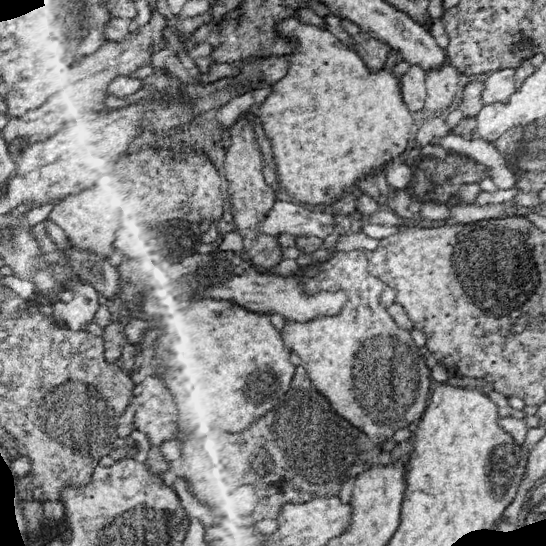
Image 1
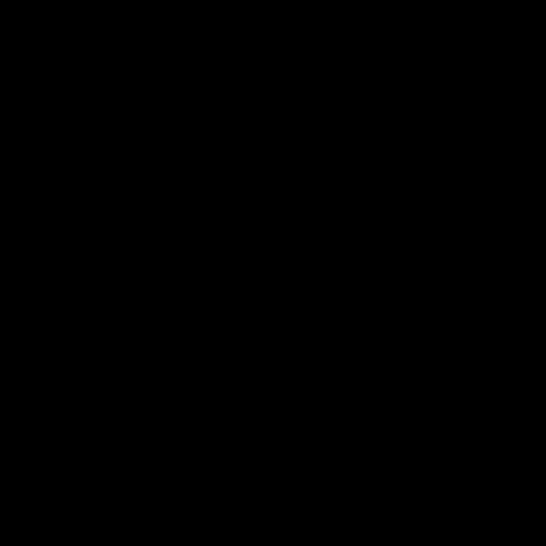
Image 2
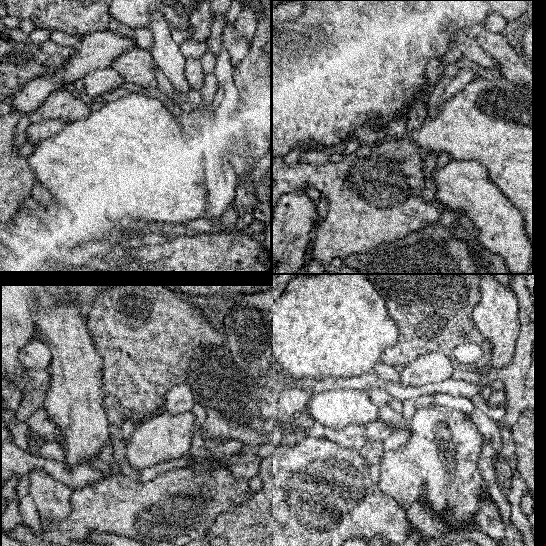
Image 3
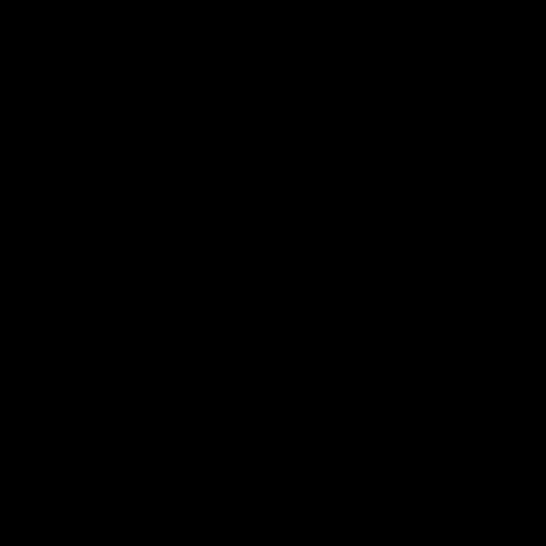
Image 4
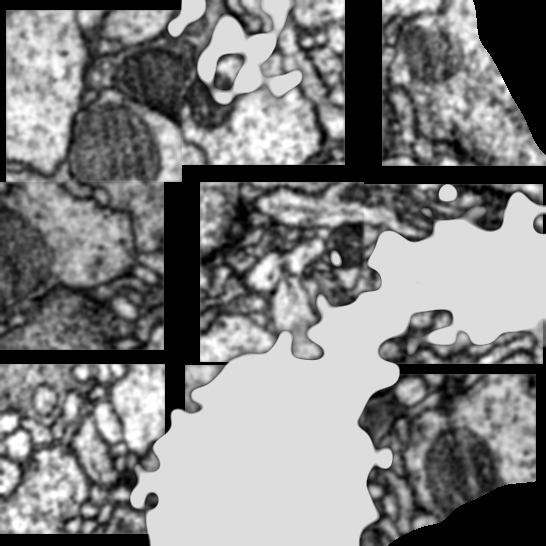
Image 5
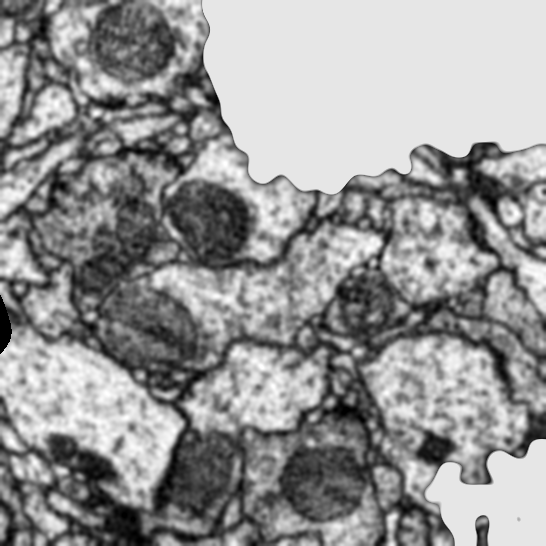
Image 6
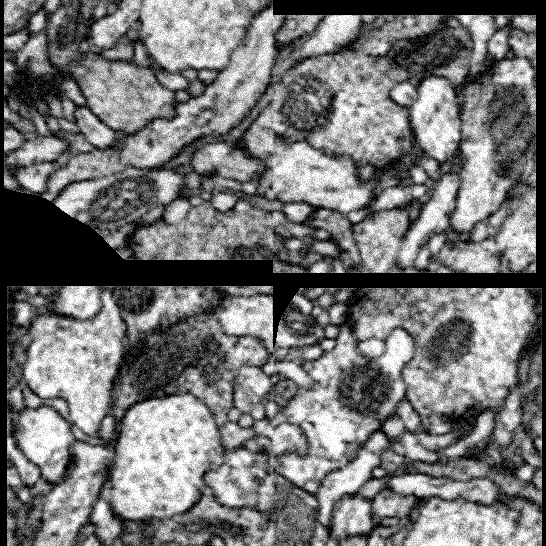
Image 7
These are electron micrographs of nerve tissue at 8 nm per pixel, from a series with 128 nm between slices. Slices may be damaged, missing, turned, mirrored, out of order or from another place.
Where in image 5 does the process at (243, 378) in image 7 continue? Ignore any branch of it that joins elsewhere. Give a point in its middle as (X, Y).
(250, 23)

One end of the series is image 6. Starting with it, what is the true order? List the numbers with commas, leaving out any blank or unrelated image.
6, 5, 1, 3, 7

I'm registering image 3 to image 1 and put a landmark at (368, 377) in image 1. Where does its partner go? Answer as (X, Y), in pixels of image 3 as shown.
(370, 200)

